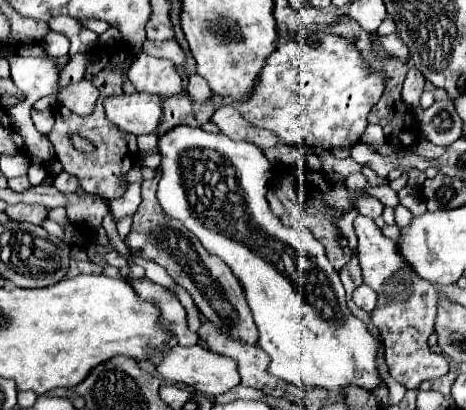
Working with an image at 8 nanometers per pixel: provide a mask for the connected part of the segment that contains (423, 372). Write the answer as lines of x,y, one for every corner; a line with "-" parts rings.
358,216
354,220
354,228
356,228
356,236
358,236
358,256
360,256
358,262
360,262
360,268
362,268
362,280
370,288
374,288
374,292
378,294
378,304
376,304
374,312
370,314
370,318
372,318
374,326
380,330
380,334
384,338
386,364
388,364
390,376
406,388
418,388
420,382
424,382
424,380
434,380
434,378
444,376
448,372
448,360
440,354
430,352
430,348
426,344
428,336
434,332
438,290
434,288
434,284
426,284
426,280
416,276
416,272
410,272
410,266
406,264
406,260
402,260
402,256
398,256
396,242
386,238
382,234
382,230
374,224
372,218

